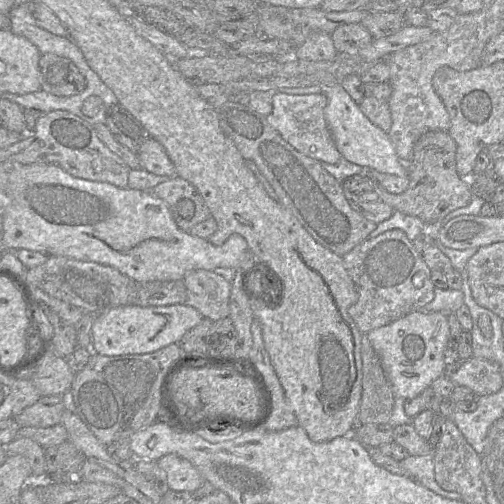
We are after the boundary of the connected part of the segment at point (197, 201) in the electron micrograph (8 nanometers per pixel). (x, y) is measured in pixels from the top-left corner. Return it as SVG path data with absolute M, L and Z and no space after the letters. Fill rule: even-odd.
M173 176L149 192L167 204L176 225L185 232L211 217L200 192L183 178Z

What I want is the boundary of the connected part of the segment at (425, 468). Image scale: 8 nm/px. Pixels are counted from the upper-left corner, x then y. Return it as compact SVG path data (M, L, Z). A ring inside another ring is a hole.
M408 455L403 461L398 461L401 462L401 465L403 468L408 472L408 476L414 479L416 482L421 484L422 486L426 487L427 489L431 490L432 492L448 498L452 500L462 500L461 496L457 492L452 492L452 491L446 491L442 489L438 483L435 480L435 473L434 473L434 461L433 461L433 455L431 456L412 456Z

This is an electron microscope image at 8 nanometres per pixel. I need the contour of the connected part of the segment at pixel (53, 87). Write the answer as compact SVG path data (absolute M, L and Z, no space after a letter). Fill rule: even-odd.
M52 53L39 58L41 90L59 97L80 94L86 87L86 79L68 58Z

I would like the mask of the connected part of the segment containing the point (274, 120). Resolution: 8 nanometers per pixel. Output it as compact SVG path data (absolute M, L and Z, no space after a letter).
M281 92L272 93L272 112L265 116L268 123L277 130L281 136L300 153L320 162L336 164L342 158L334 142L331 131L325 119L324 109L327 97L324 92L318 94L294 95Z

